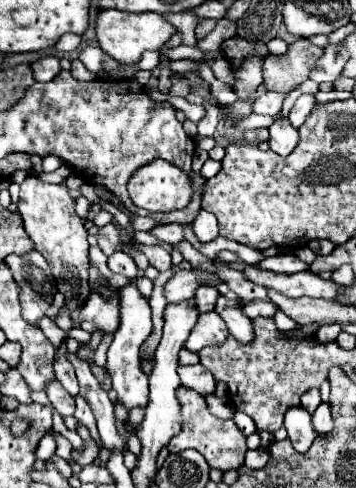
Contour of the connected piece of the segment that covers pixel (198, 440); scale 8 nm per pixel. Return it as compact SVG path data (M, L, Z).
M194 394L194 398L178 398L178 404L182 408L182 430L170 440L170 452L178 454L186 448L198 450L210 468L218 468L222 472L226 470L238 470L244 464L244 454L246 454L246 436L236 428L232 420L218 420L210 414L206 402Z

